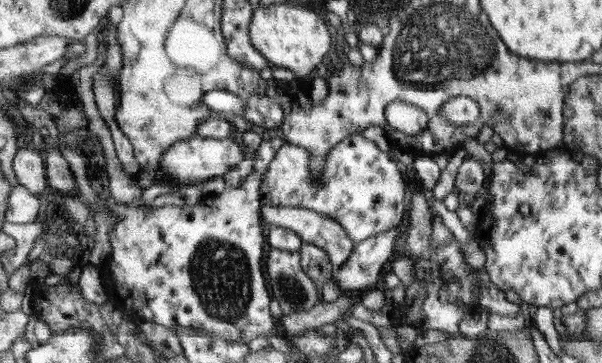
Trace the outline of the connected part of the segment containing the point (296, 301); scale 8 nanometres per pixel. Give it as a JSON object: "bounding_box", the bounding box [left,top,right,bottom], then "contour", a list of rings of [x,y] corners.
{"bounding_box":[267,248,321,316],"contour":[[[270,248],[267,270],[275,300],[284,316],[312,310],[321,302],[321,290],[301,264],[300,252]]]}

